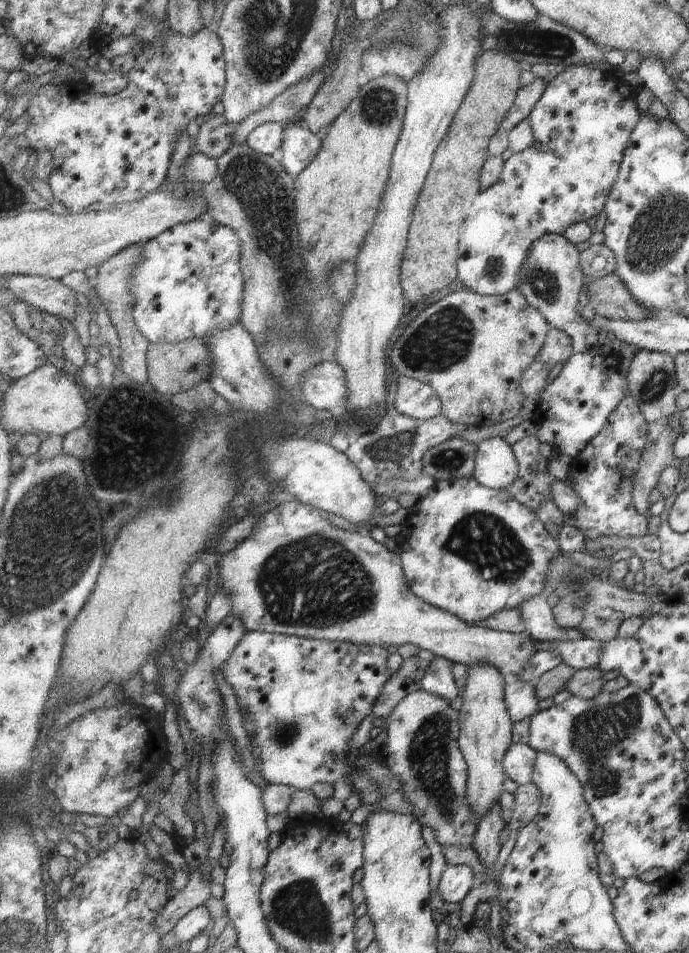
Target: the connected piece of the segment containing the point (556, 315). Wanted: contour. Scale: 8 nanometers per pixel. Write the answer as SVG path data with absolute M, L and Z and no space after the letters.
M557 233L546 234L533 245L532 252L529 253L529 262L525 262L524 273L521 274L521 284L517 289L521 291L521 294L524 294L531 306L536 307L537 310L541 311L541 314L544 314L544 317L548 319L554 328L562 330L571 336L577 353L583 353L598 347L599 336L597 336L597 330L593 328L590 322L583 320L579 314L579 309L584 302L582 292L586 289L586 276L579 266L579 253L575 244L569 242L565 235L558 235Z

